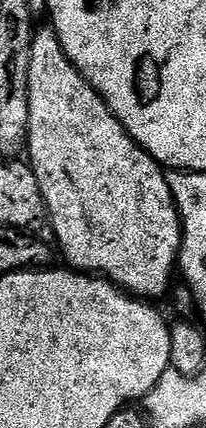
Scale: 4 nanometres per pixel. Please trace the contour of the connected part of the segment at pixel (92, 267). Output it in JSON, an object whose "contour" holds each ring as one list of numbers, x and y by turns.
{"contour":[[45,28,45,30,37,29,32,36,30,68,28,69,28,99,30,100,30,128,28,129,26,158,38,176,38,184,42,188,42,196,48,209,48,219,52,222,54,242,62,258,68,261,65,263,77,272,93,276,103,276,113,286,118,286,121,290,141,300,157,300,156,298,162,297,167,292,168,285,172,282,172,273,177,273,180,261,180,245,184,239,184,228,180,225,180,213,168,183,168,174,165,167,150,157,124,131,124,126,112,114,111,108,106,105,99,92,80,75,76,65,64,54,64,49,58,40,56,31,51,28]]}

